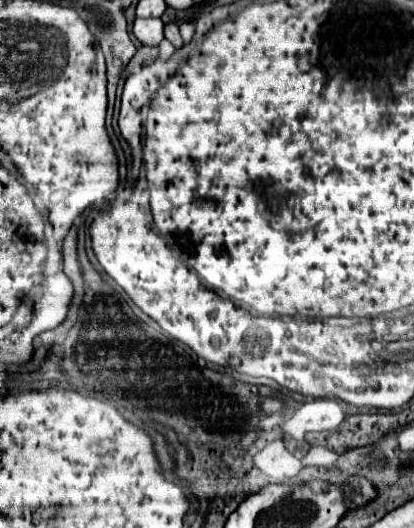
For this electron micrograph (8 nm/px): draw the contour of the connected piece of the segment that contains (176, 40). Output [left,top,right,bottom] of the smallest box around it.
[165,22,183,48]

